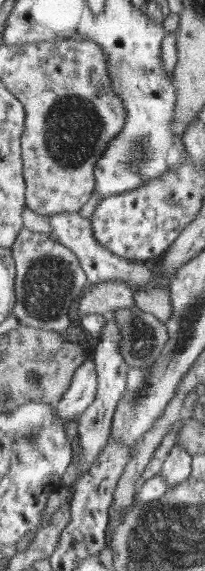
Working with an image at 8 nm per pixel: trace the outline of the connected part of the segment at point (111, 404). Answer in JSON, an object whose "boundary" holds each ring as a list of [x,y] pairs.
{"boundary":[[[113,313],[106,315],[107,326],[101,333],[100,341],[92,346],[93,356],[99,373],[98,392],[95,402],[80,416],[78,421],[78,439],[83,454],[79,458],[79,469],[76,479],[72,482],[72,486],[68,486],[70,491],[69,498],[71,503],[76,492],[77,485],[80,480],[90,471],[90,469],[99,461],[101,453],[107,447],[108,440],[112,433],[113,419],[119,404],[127,392],[127,372],[129,365],[125,361],[125,356],[121,353],[121,327],[117,325],[117,318]]]}

